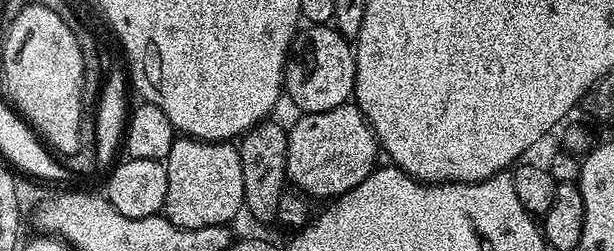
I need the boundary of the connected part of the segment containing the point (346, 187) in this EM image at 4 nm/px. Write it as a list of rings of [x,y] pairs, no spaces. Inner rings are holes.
[[[345,103],[321,113],[304,113],[287,132],[287,180],[312,199],[335,199],[358,187],[358,183],[377,168],[376,156],[382,153],[370,123],[354,103]]]

